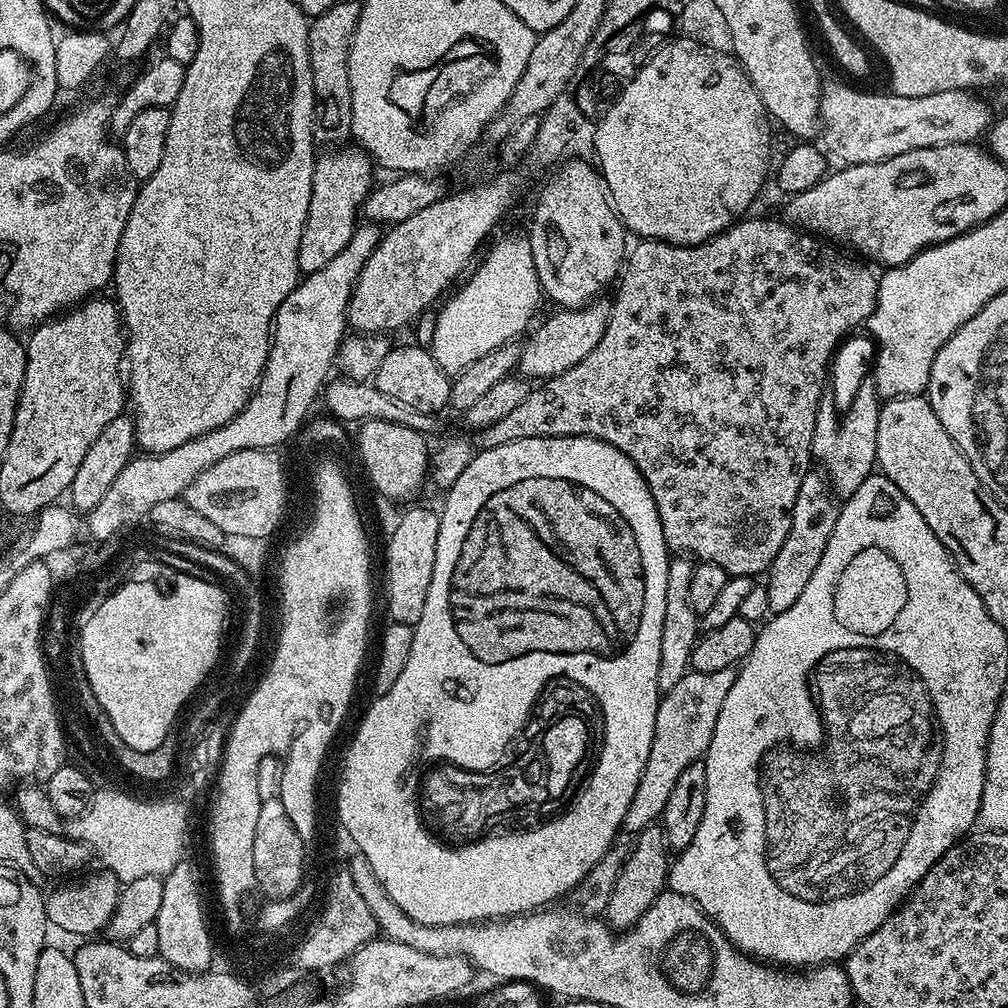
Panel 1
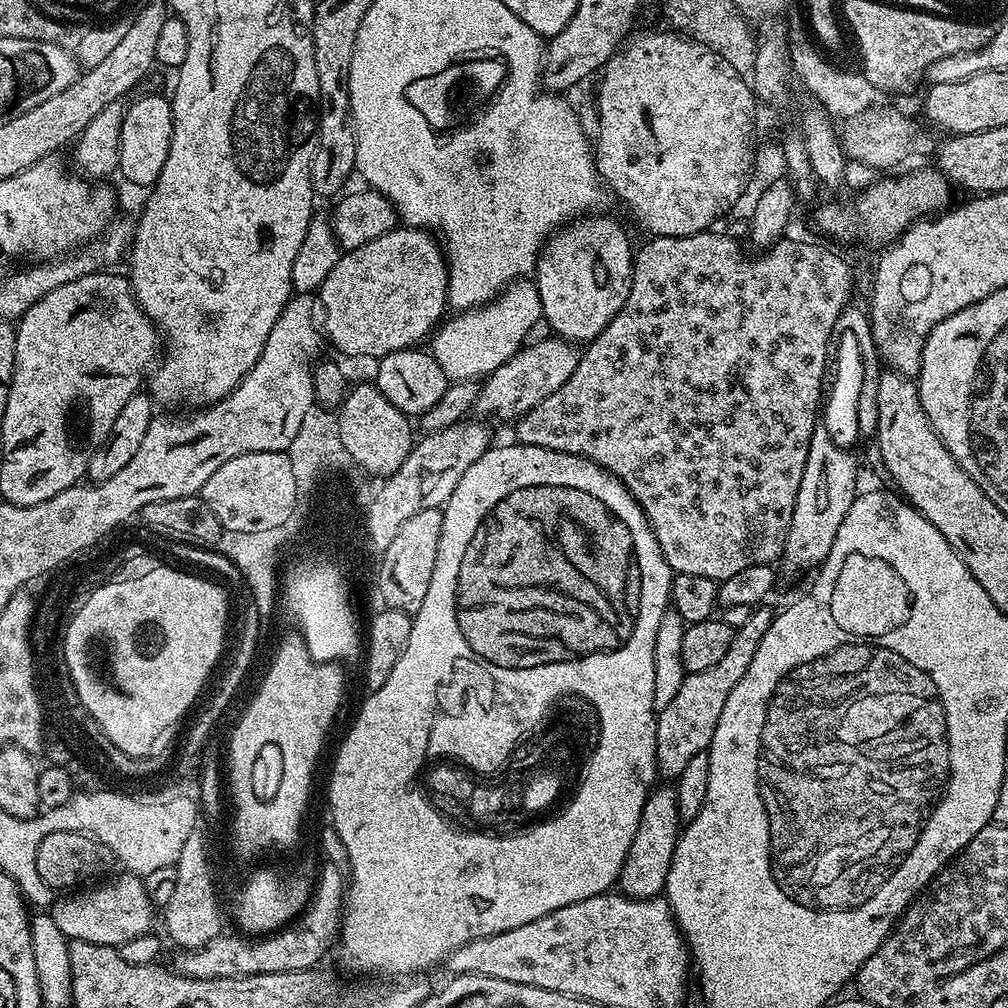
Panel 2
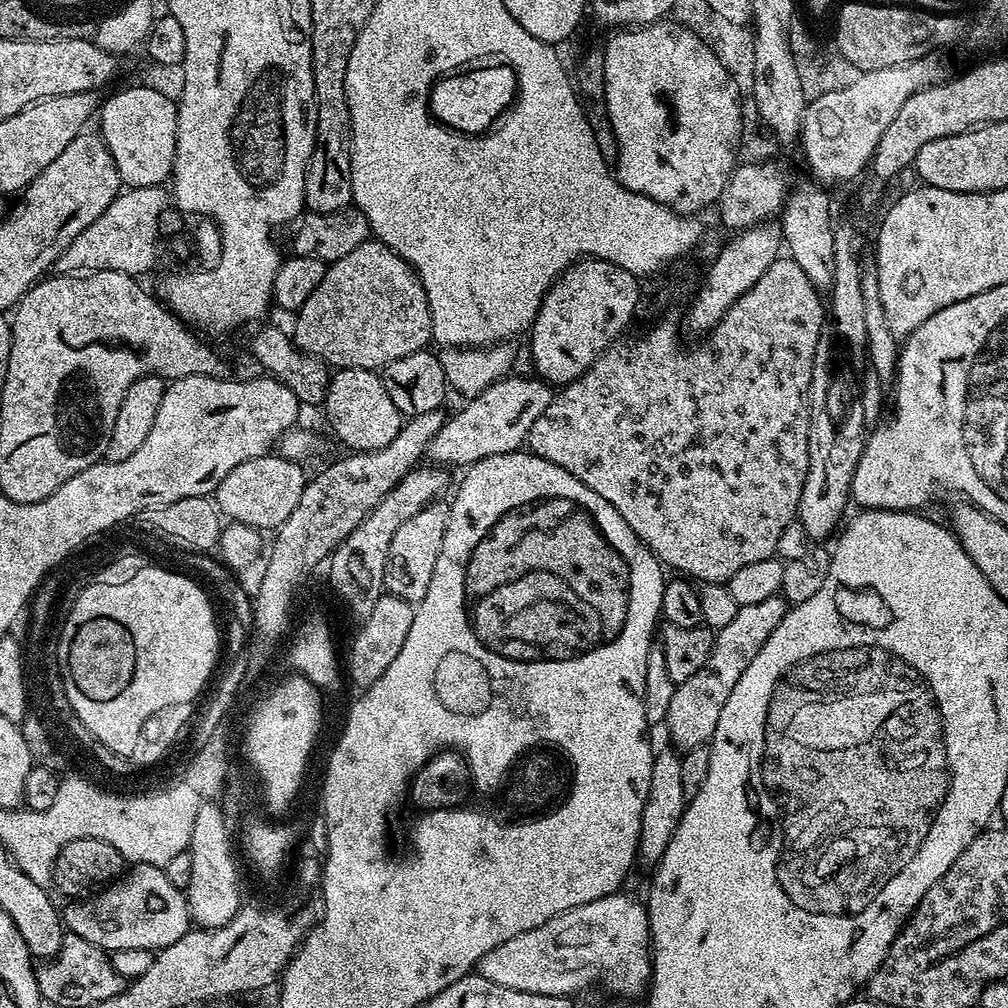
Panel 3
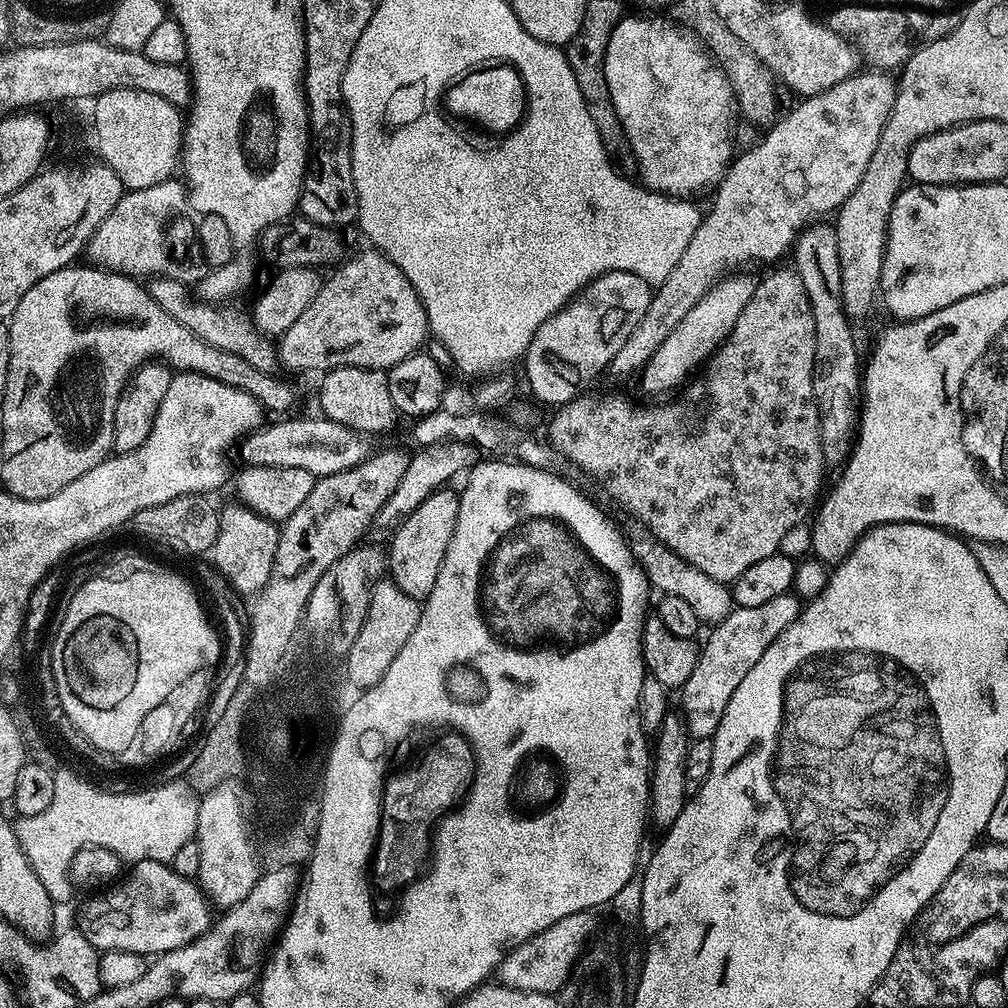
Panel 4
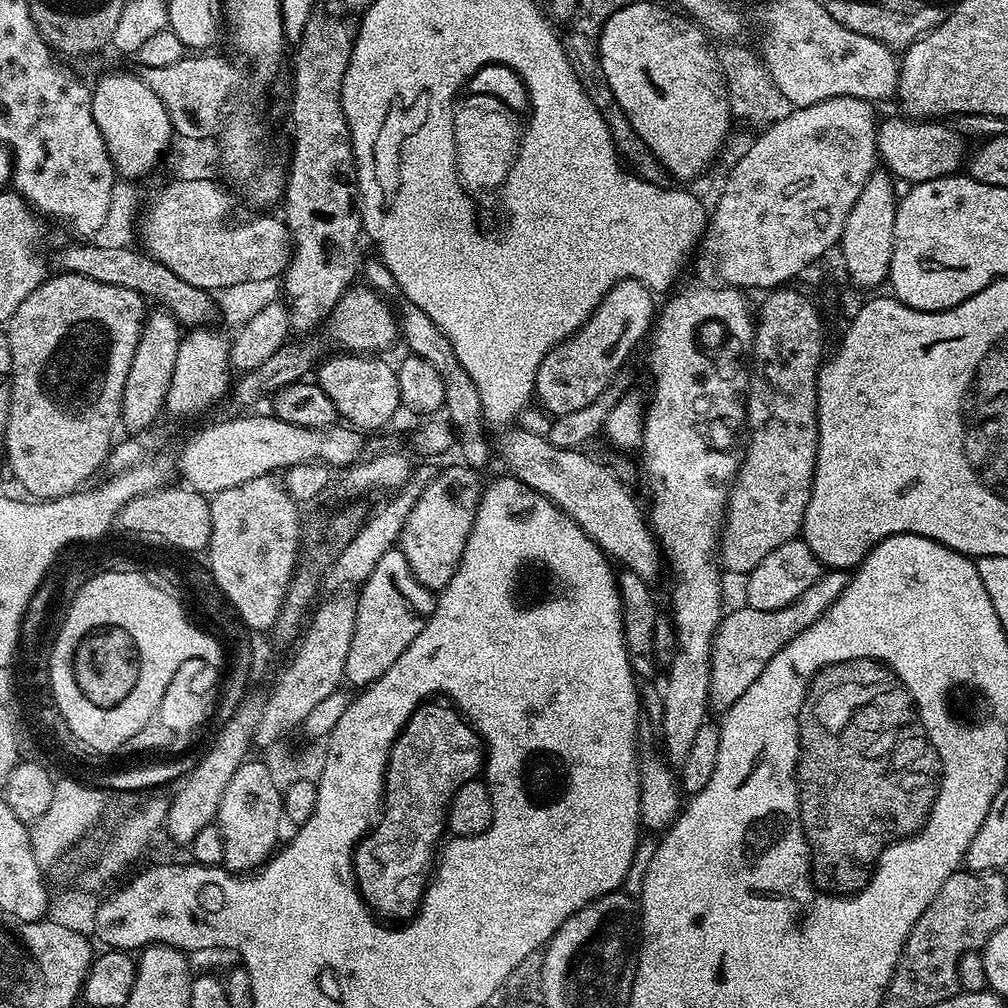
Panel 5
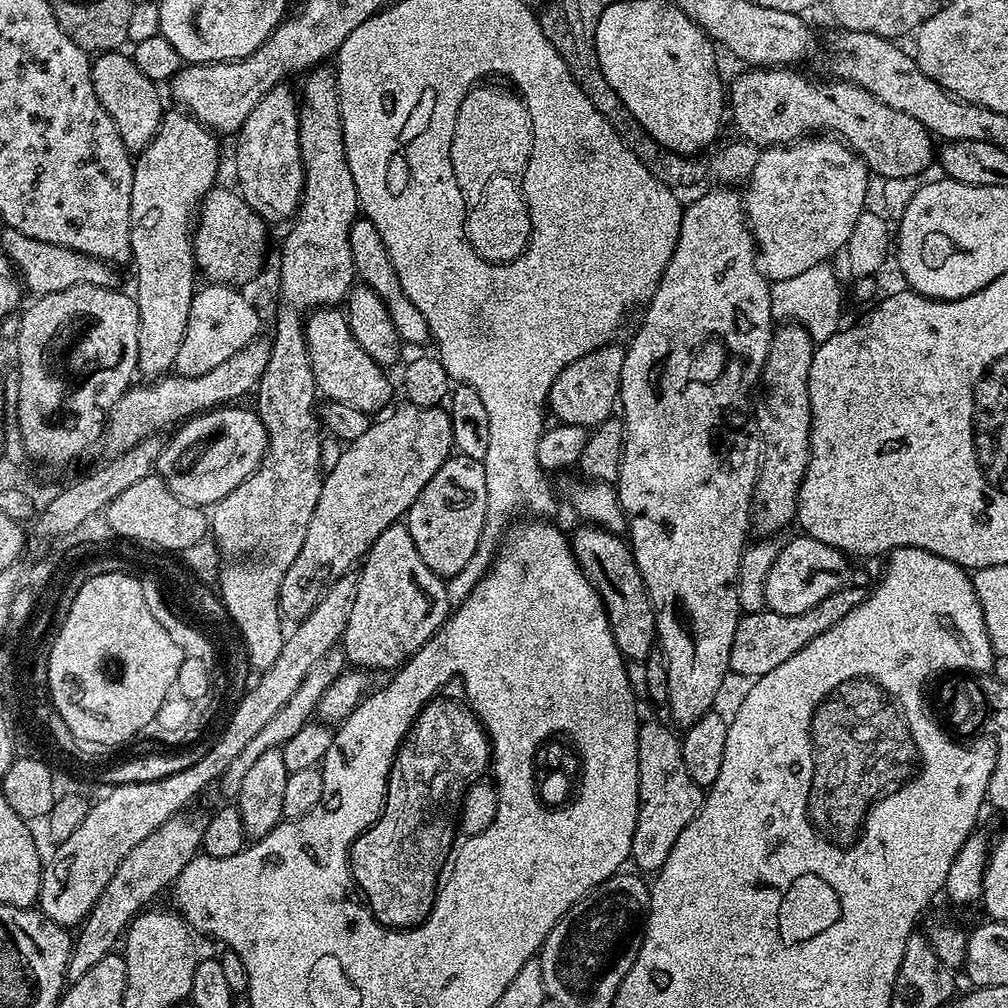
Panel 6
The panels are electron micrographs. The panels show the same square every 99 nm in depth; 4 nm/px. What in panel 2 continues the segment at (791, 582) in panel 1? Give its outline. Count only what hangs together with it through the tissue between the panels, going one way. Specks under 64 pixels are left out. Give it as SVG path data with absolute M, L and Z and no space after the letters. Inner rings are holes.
M823 426L816 427L810 438L810 450L806 454L806 470L802 470L802 486L798 486L798 502L794 502L794 514L784 539L782 565L786 571L819 569L830 554L838 526L842 526L846 510L850 510L858 495L856 460L852 454L849 449L836 446Z

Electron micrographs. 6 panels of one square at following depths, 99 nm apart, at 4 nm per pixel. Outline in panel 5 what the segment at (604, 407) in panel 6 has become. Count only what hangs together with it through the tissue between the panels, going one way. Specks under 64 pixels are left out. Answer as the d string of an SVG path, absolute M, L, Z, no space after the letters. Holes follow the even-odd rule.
M637 280L618 282L602 298L600 305L593 310L592 317L573 336L549 350L546 358L542 358L542 366L538 366L535 390L535 395L538 400L540 396L546 411L552 412L553 417L574 414L574 410L582 410L582 406L590 406L590 402L594 402L594 398L598 398L598 394L606 391L608 385L627 365L624 363L627 362L628 355L635 350L636 343L643 336L645 339L653 327L654 317L658 312L658 304L652 301L652 296L654 296L653 289L646 287L642 282Z

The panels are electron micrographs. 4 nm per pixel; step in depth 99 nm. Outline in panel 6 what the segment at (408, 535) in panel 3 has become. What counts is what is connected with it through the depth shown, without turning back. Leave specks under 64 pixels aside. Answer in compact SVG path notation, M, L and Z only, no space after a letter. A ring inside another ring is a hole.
M459 454L449 456L438 474L422 486L422 494L418 494L408 507L406 523L410 538L414 538L414 546L418 546L418 554L422 554L422 562L426 562L434 574L451 578L470 562L470 558L474 558L488 513L487 497L483 463Z

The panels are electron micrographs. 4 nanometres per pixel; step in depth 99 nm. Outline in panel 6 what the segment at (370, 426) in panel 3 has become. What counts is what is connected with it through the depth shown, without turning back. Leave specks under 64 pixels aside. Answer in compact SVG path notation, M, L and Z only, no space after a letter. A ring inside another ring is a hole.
M339 307L317 308L307 317L304 337L308 347L310 366L314 370L316 391L325 401L342 402L353 410L375 414L379 408L389 407L392 384L388 381L385 369L354 338L348 325L347 315Z

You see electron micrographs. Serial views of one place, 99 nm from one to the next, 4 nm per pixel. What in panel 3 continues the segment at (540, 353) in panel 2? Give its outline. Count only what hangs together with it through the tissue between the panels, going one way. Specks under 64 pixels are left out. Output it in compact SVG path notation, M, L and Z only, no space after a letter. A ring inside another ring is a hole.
M509 374L494 382L480 396L471 397L465 408L445 419L442 430L430 438L426 456L433 465L457 464L460 470L498 454L517 451L527 441L530 426L538 422L542 410L550 406L554 392L545 381L528 376Z

